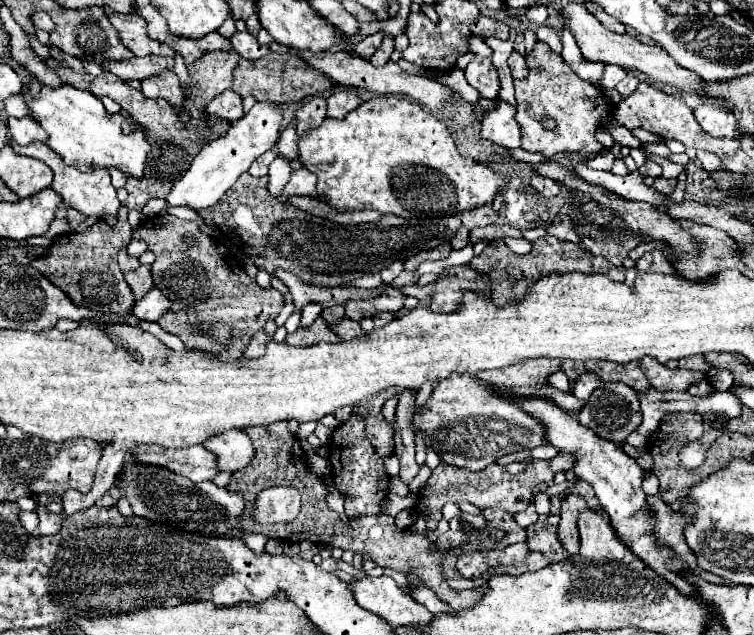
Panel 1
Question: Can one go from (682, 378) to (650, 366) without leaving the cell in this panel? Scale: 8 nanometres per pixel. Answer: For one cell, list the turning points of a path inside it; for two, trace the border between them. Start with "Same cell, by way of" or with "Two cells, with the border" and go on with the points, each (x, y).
Same cell, by way of (672, 383), (663, 373)

